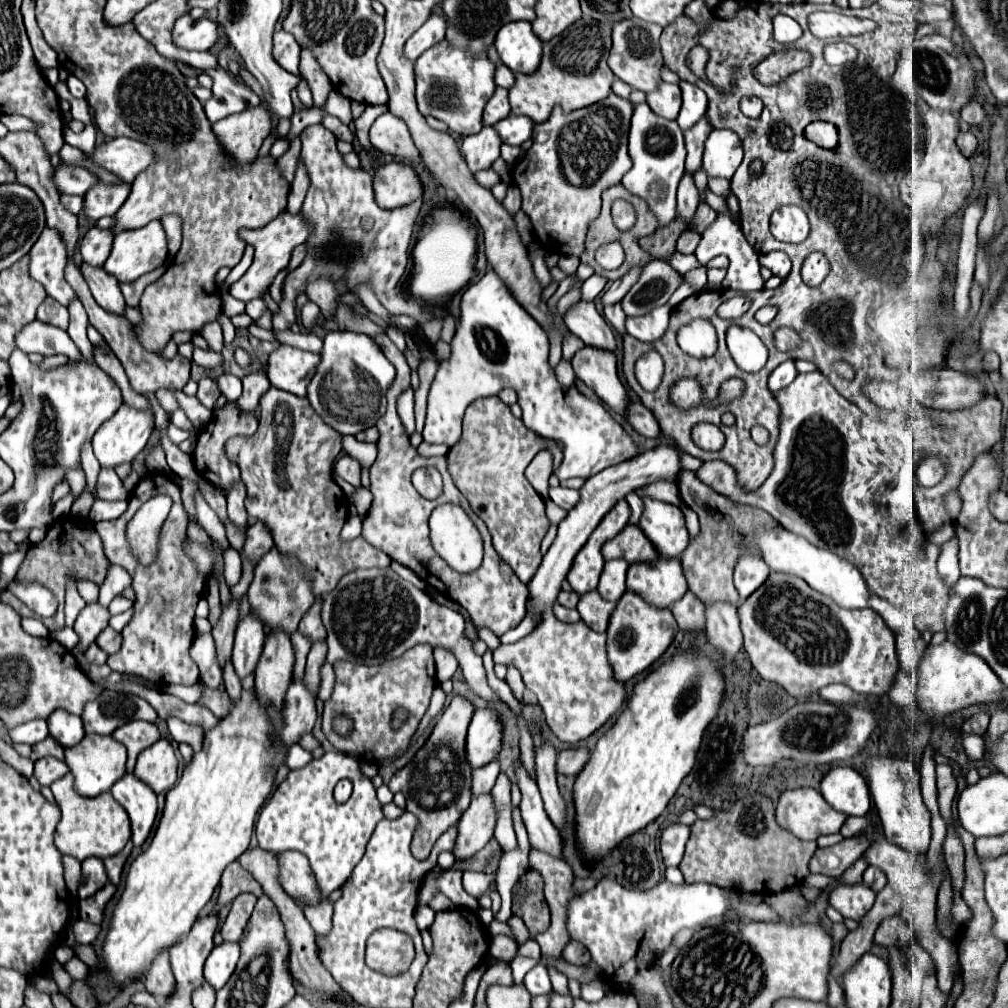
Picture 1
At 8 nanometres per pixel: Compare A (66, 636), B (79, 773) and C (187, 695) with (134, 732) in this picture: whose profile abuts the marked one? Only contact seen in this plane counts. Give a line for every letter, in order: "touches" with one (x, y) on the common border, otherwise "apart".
A: apart
B: touches (123, 747)
C: apart

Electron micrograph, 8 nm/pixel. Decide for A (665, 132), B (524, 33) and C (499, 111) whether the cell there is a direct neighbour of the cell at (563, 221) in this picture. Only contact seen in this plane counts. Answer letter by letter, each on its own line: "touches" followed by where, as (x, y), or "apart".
A: touches (627, 145)
B: apart
C: apart

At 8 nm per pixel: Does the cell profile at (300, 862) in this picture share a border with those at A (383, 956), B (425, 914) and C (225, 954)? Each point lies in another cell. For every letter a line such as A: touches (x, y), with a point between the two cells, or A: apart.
A: apart
B: apart
C: apart

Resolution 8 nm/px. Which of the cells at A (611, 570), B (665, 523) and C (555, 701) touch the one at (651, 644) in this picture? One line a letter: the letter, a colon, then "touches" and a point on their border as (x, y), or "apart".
A: touches (621, 596)
B: apart
C: touches (609, 662)

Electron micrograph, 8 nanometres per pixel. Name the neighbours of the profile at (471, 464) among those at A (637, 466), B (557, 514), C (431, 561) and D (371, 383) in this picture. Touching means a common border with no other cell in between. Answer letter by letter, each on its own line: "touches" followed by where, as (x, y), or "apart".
A: touches (536, 569)
B: touches (546, 513)
C: touches (484, 523)
D: apart

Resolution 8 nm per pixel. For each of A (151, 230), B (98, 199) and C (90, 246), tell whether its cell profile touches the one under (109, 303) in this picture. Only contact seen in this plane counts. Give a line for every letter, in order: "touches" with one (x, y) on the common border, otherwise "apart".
A: touches (111, 275)
B: apart
C: touches (91, 266)

